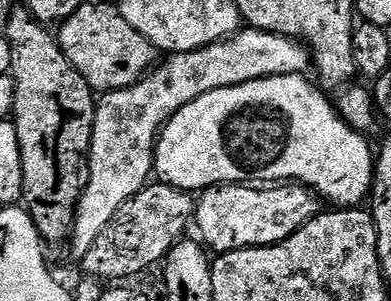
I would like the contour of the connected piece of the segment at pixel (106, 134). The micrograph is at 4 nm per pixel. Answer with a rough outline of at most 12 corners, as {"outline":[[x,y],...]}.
{"outline":[[239,29],[95,103],[74,214],[86,254],[153,175],[157,137],[216,88],[305,75],[299,39]]}

